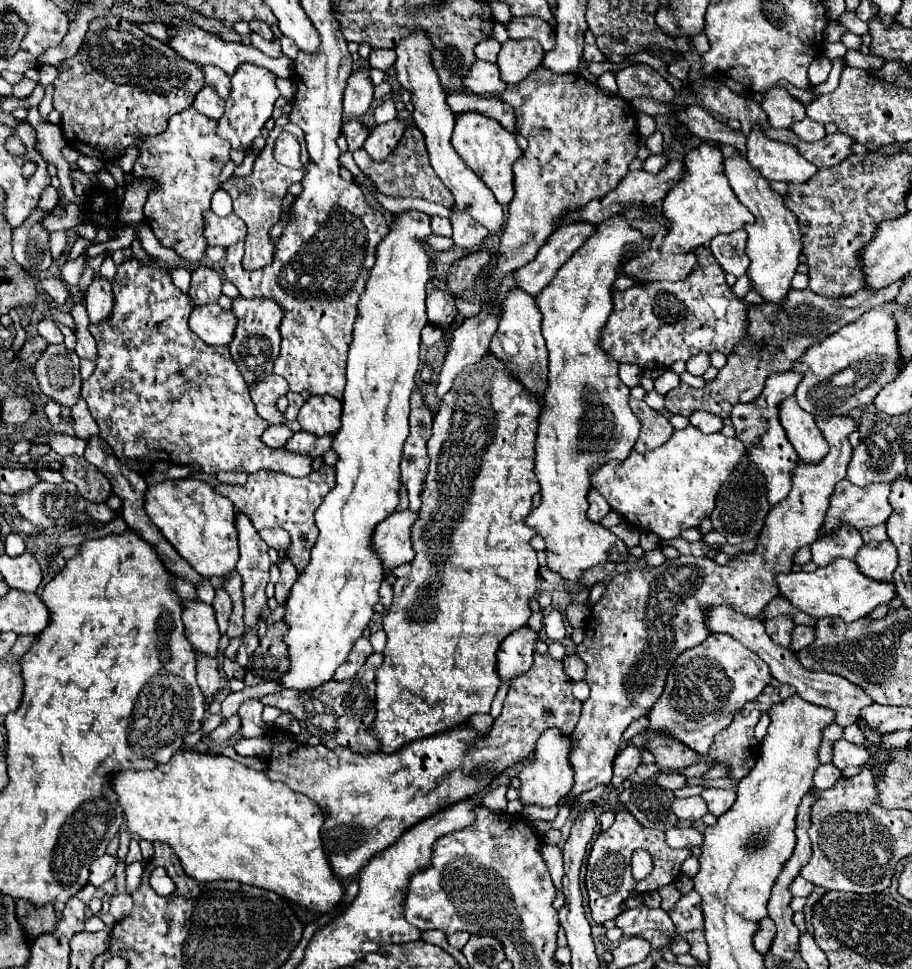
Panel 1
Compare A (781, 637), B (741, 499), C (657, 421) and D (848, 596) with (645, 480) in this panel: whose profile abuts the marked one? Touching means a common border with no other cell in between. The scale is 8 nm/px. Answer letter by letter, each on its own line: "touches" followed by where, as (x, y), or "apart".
A: apart
B: touches (723, 482)
C: touches (655, 447)
D: apart

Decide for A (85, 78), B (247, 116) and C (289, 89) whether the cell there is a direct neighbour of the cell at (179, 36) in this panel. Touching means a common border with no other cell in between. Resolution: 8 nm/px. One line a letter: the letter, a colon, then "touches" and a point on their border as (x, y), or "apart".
A: touches (183, 56)
B: touches (257, 66)
C: touches (284, 78)

